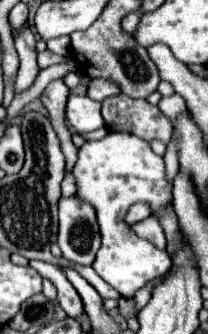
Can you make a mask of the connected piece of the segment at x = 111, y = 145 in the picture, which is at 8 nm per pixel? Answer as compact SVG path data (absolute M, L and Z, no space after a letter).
M110 132L98 142L84 142L78 150L78 160L72 172L76 176L78 194L82 200L90 202L98 214L102 248L98 250L92 267L120 296L132 298L146 282L166 274L170 268L168 254L138 238L124 222L126 210L136 202L146 202L154 216L172 204L172 184L166 180L164 160L152 152L146 140L130 132Z

